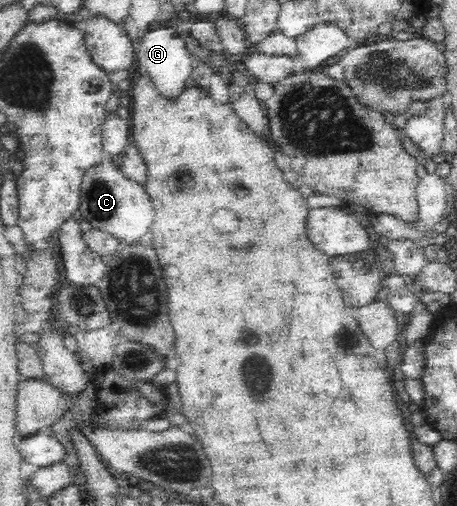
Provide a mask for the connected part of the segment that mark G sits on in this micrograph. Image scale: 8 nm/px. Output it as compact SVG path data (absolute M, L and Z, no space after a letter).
M155 22L147 31L136 47L136 66L134 73L147 76L153 82L154 88L165 100L177 101L183 93L191 73L195 69L192 64L191 53L187 51L185 43L177 35L177 29L171 29L168 23Z

